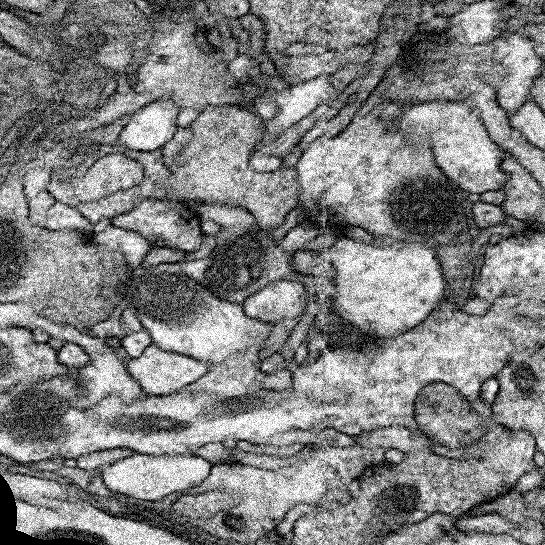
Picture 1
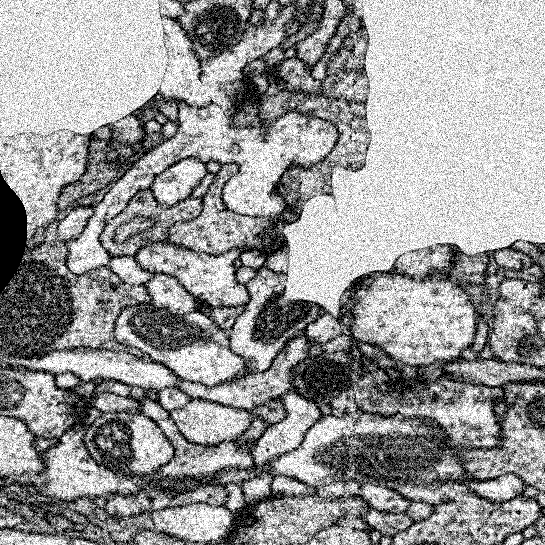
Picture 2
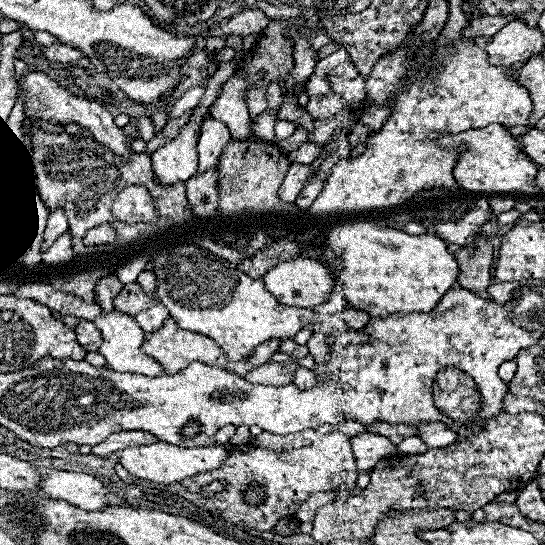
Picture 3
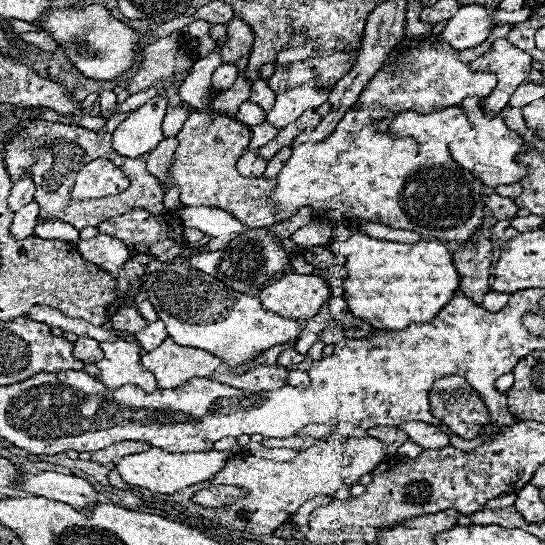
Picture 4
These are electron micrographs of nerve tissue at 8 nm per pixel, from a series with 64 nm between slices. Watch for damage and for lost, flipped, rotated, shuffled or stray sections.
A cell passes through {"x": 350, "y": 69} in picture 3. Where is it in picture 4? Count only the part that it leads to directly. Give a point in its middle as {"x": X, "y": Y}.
{"x": 292, "y": 56}

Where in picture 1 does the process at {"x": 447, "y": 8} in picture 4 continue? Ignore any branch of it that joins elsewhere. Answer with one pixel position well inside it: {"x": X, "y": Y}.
{"x": 338, "y": 1}

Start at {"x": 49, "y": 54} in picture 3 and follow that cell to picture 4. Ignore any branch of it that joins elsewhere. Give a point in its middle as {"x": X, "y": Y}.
{"x": 36, "y": 39}

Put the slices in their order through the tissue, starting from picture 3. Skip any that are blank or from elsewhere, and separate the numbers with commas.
3, 4, 1, 2

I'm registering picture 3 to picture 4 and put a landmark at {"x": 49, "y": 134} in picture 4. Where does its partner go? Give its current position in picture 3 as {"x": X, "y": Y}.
{"x": 83, "y": 153}

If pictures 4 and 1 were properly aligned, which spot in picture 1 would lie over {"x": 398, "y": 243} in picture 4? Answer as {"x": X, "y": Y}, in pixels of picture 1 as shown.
{"x": 383, "y": 249}

